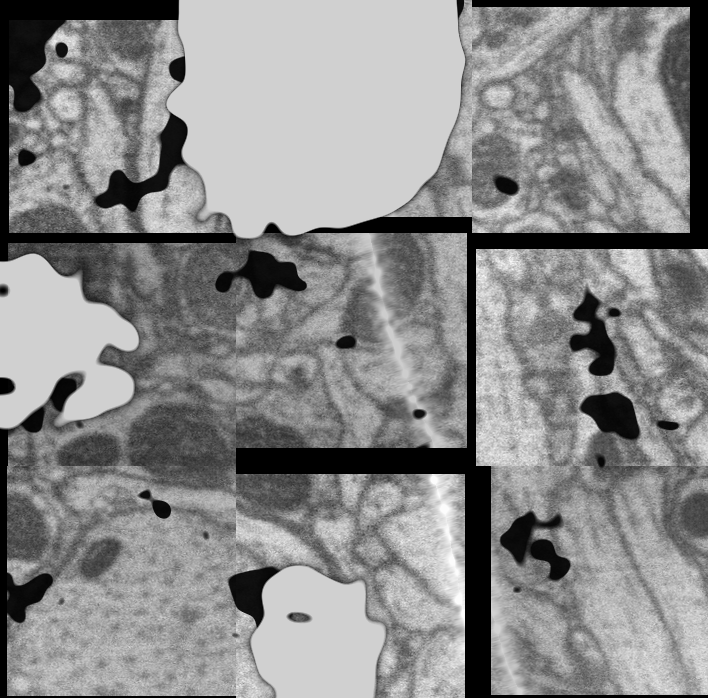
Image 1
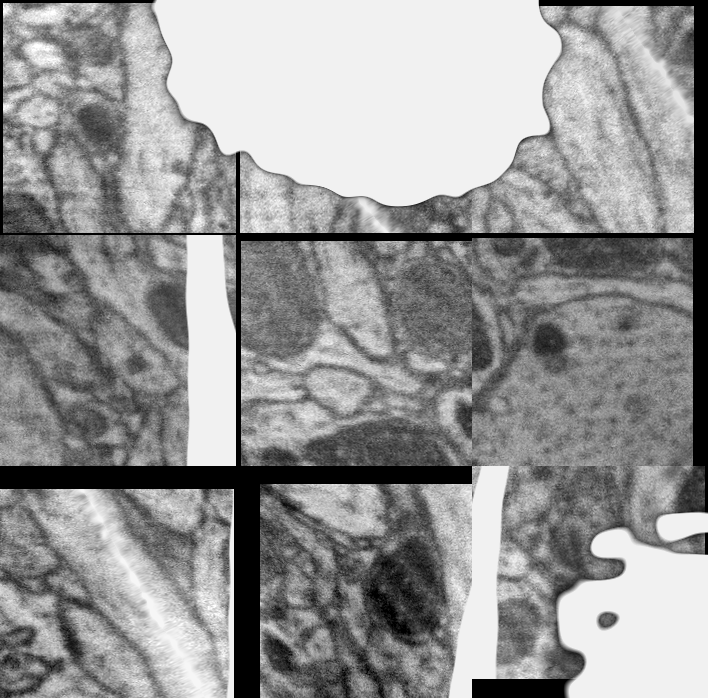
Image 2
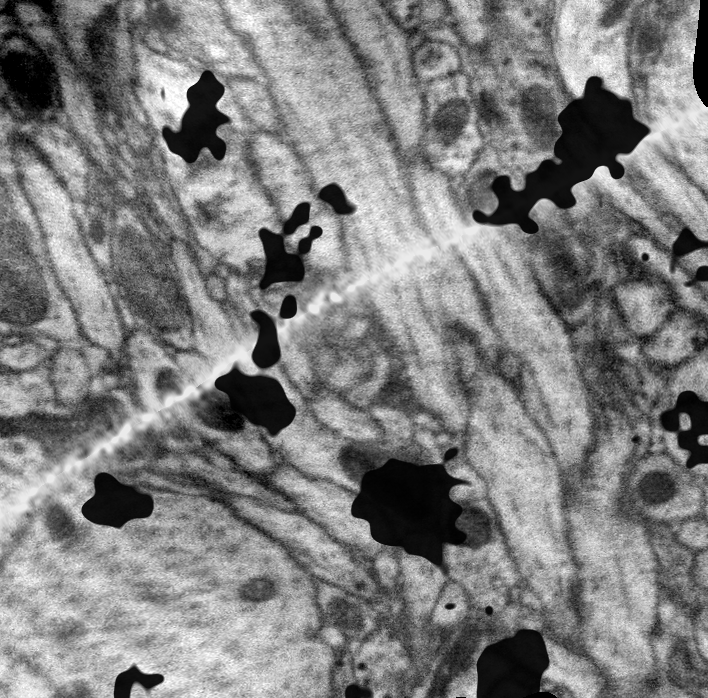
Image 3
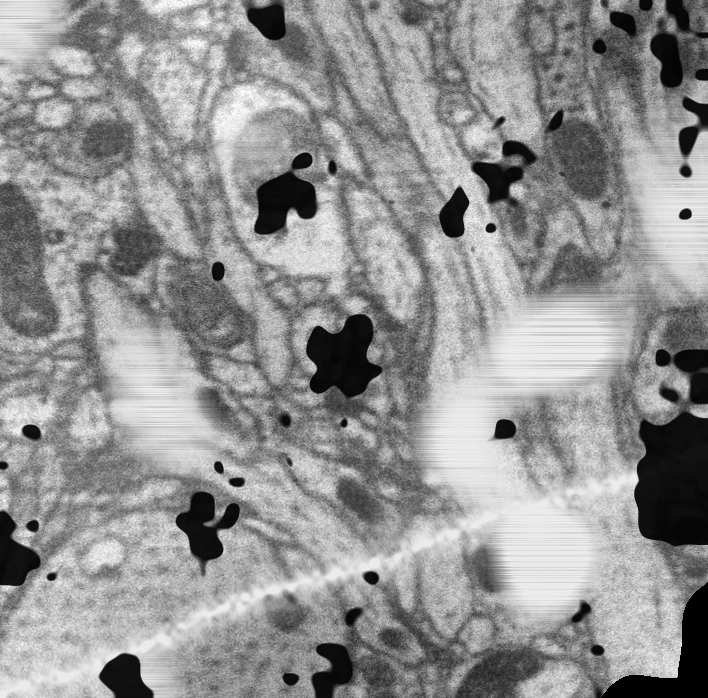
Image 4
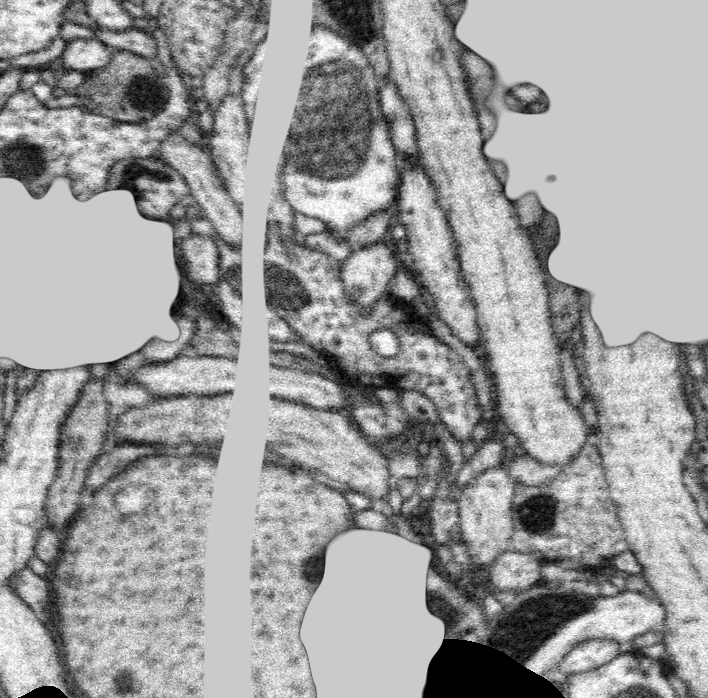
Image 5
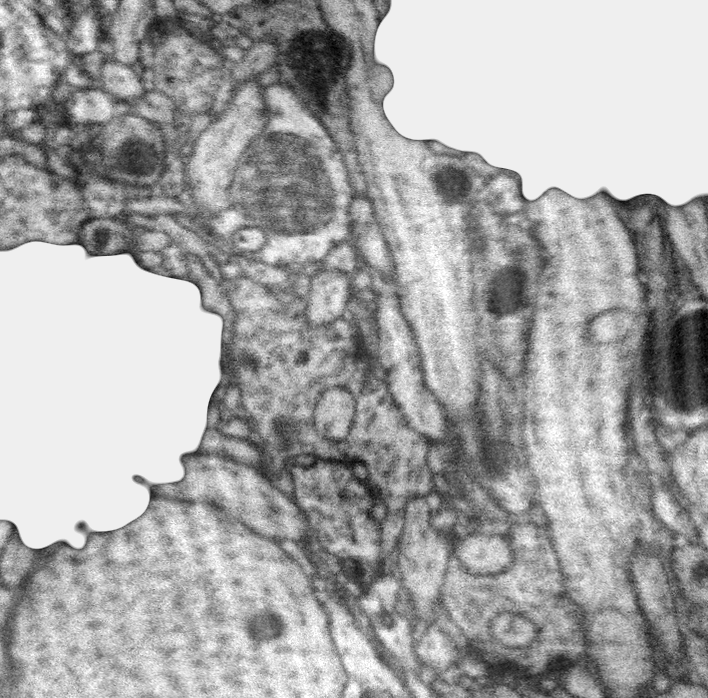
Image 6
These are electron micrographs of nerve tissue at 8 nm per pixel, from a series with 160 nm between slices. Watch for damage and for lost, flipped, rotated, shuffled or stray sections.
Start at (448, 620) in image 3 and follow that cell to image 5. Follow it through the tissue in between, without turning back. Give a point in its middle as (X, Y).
(513, 572)

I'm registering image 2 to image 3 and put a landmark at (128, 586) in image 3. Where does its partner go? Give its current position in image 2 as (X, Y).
(627, 390)

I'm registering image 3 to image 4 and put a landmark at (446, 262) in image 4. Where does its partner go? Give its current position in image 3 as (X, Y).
(397, 244)

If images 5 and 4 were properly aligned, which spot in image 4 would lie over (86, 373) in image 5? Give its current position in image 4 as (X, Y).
(85, 426)

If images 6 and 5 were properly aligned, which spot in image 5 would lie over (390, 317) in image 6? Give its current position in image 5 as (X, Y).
(441, 267)

